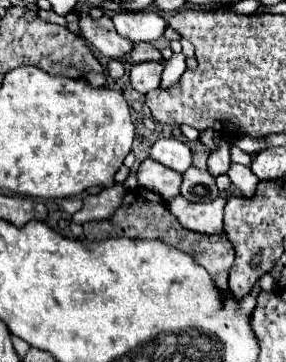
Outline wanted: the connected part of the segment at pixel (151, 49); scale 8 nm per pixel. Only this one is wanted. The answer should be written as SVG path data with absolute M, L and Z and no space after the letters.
M134 43L130 63L142 63L142 61L162 61L162 55L152 43Z

